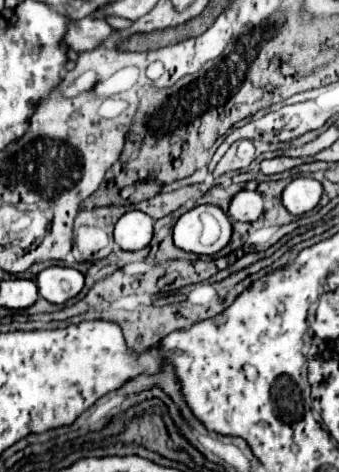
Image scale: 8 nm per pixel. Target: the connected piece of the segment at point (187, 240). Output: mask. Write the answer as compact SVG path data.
M205 204L179 216L173 226L173 242L177 248L211 256L231 240L231 218L217 206Z

